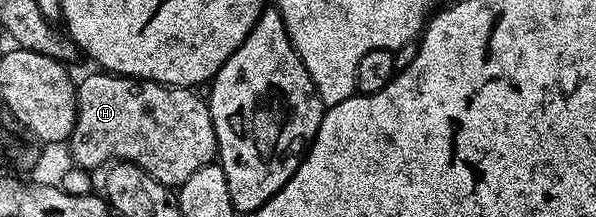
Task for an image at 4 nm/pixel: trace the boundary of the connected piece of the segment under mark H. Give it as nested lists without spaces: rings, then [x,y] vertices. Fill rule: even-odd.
[[[103,70],[92,71],[96,72],[90,73],[84,81],[81,79],[76,89],[76,121],[74,122],[72,136],[66,142],[66,148],[72,151],[71,163],[75,167],[96,170],[100,167],[100,169],[103,169],[105,165],[112,161],[128,160],[131,164],[137,164],[142,170],[146,170],[158,182],[169,186],[179,186],[186,182],[186,178],[190,178],[190,174],[194,174],[194,170],[211,164],[217,159],[214,122],[208,109],[208,101],[203,95],[195,96],[195,91],[192,88],[172,88],[169,84],[159,84],[153,80],[138,80],[131,76],[117,76]]]

